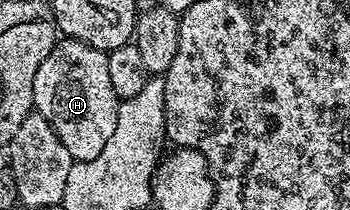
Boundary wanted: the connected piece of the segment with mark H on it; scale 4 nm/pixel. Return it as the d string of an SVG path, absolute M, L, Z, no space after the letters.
M71 39L57 40L55 47L42 59L42 67L38 67L38 75L34 75L34 99L32 100L35 112L41 113L54 127L62 147L70 151L73 162L97 159L102 147L109 142L114 127L118 124L118 111L121 98L114 91L114 83L110 83L110 63L105 50L95 49L81 41Z

